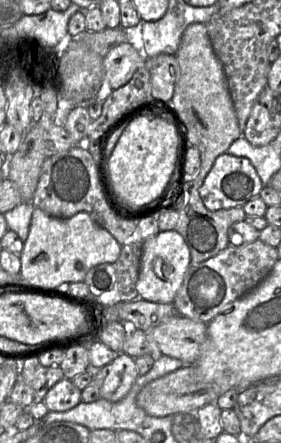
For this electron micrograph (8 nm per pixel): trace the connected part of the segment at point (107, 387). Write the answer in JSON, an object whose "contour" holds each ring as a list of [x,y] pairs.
{"contour":[[[125,353],[117,354],[110,364],[94,372],[101,398],[110,402],[123,399],[138,377],[135,359]]]}

